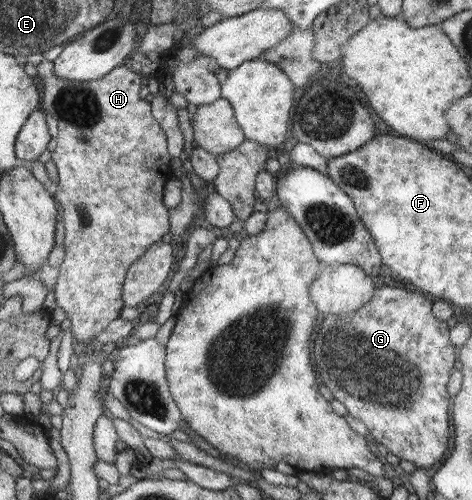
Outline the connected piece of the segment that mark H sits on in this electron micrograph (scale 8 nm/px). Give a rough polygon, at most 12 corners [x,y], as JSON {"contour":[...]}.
{"contour":[[121,65],[43,79],[82,353],[167,234],[165,134]]}

